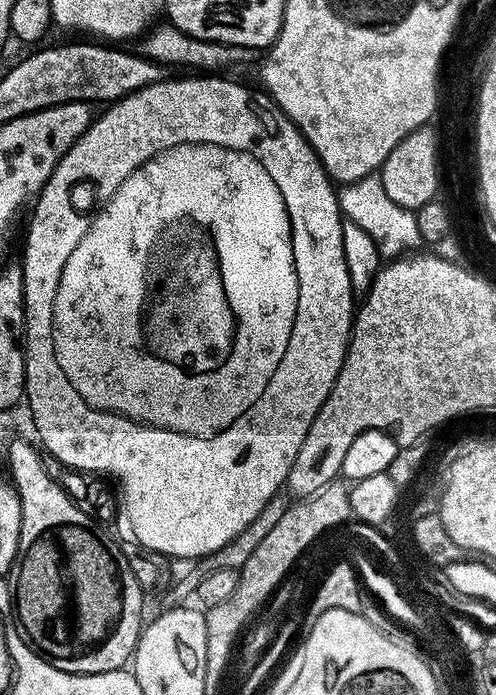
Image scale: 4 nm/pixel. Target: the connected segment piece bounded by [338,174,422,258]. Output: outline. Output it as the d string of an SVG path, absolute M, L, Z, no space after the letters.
M373 174L353 184L345 184L339 192L341 213L351 223L362 226L362 230L366 230L370 238L374 238L381 257L395 258L419 249L416 248L418 246L421 247L415 211L398 206L398 202L392 201L390 194L386 194L386 186L380 181L379 175Z

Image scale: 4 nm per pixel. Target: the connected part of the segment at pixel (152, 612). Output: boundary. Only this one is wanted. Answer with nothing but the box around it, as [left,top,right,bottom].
[139,493,292,627]

